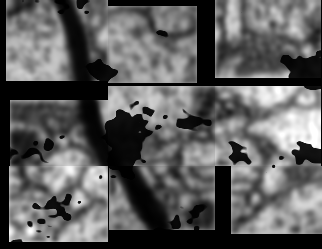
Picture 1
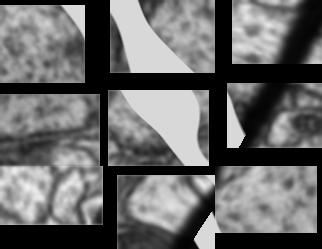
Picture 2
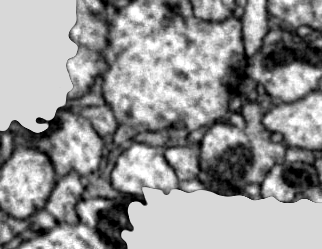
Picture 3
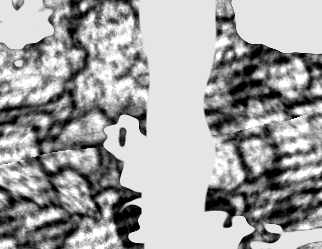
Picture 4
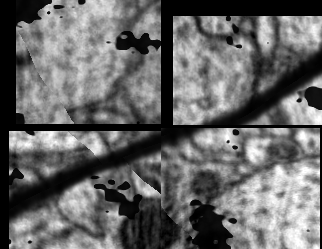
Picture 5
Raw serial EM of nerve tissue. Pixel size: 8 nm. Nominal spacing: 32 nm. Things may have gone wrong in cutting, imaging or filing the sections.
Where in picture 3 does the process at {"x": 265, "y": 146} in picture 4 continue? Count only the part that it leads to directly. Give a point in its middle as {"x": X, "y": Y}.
{"x": 185, "y": 162}

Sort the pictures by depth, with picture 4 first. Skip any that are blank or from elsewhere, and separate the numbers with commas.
4, 5, 1, 2, 3

